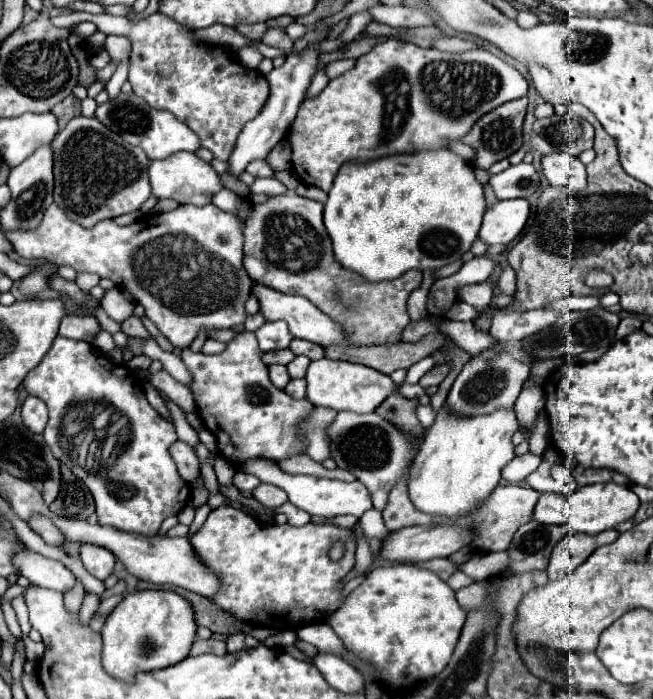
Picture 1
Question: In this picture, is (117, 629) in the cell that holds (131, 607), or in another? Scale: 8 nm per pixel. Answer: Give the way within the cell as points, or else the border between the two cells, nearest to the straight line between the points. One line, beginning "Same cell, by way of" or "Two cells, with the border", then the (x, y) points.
Same cell, by way of (118, 616)

